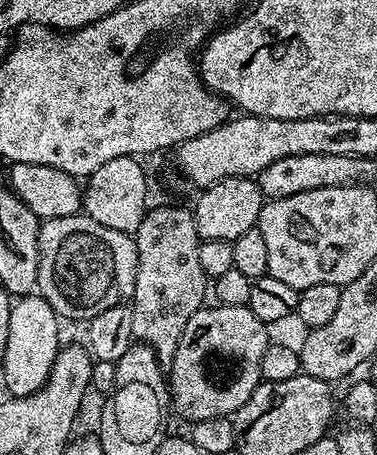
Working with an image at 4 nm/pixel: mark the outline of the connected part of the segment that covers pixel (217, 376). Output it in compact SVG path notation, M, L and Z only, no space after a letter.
M221 305L203 306L202 310L184 325L184 333L180 337L180 345L176 345L176 357L168 369L168 395L174 398L174 407L186 418L195 423L208 417L233 416L252 397L259 383L263 382L260 373L260 361L264 361L264 349L272 341L267 324L250 311L249 306L223 307Z

